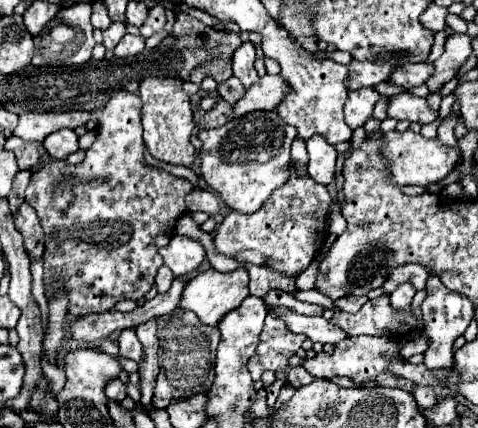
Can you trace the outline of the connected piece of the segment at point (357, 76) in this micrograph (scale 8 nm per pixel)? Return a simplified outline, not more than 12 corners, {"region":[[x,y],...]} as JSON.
{"region":[[350,62],[348,90],[372,88],[394,70],[392,64]]}

